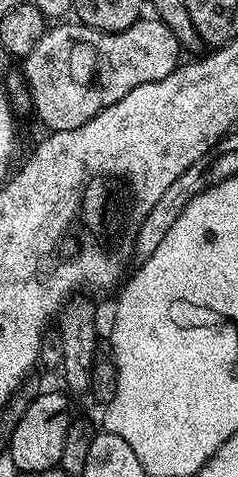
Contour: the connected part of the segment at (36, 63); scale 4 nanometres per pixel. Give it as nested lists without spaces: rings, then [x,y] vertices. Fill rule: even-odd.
[[[141,18],[130,28],[118,33],[106,33],[81,22],[73,23],[54,27],[51,25],[45,29],[37,47],[22,62],[22,74],[25,85],[28,91],[30,90],[34,110],[39,120],[47,127],[47,131],[69,131],[80,127],[110,104],[122,100],[123,96],[128,95],[138,85],[165,79],[180,64],[178,58],[182,55],[181,44],[160,19]]]

